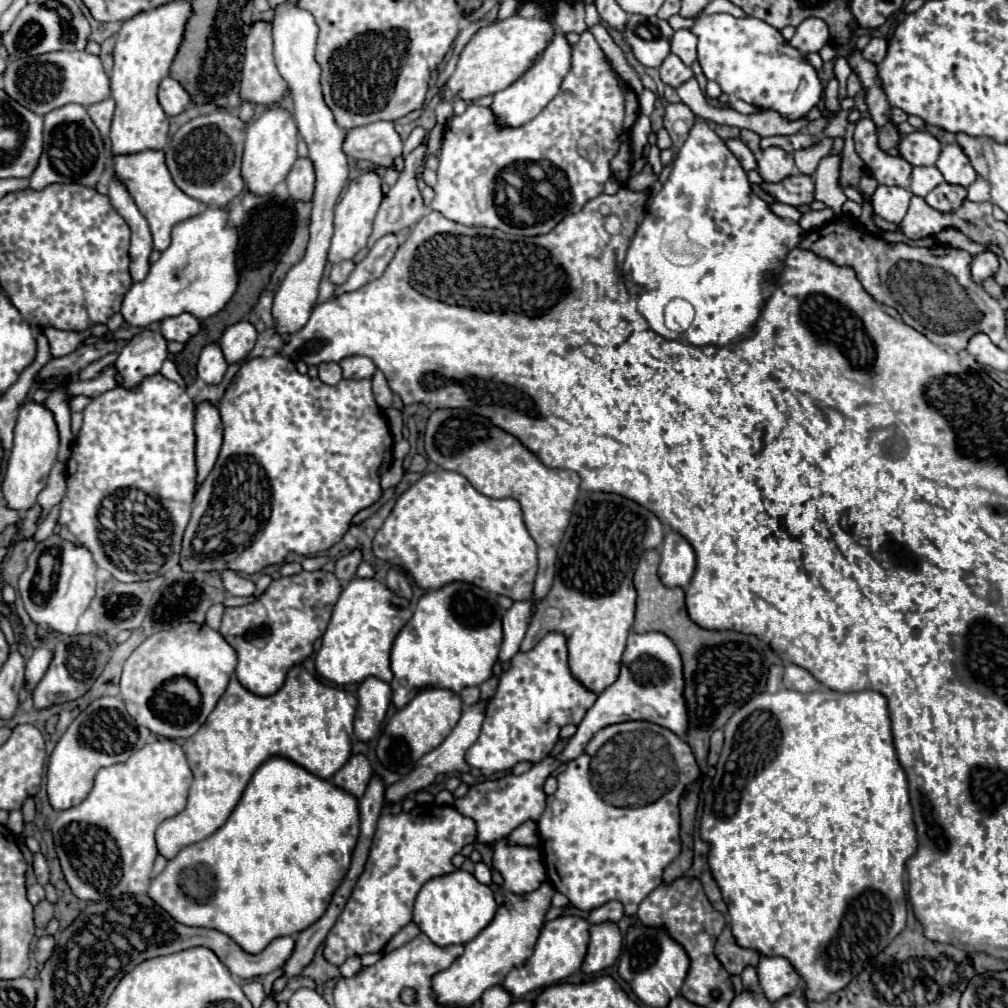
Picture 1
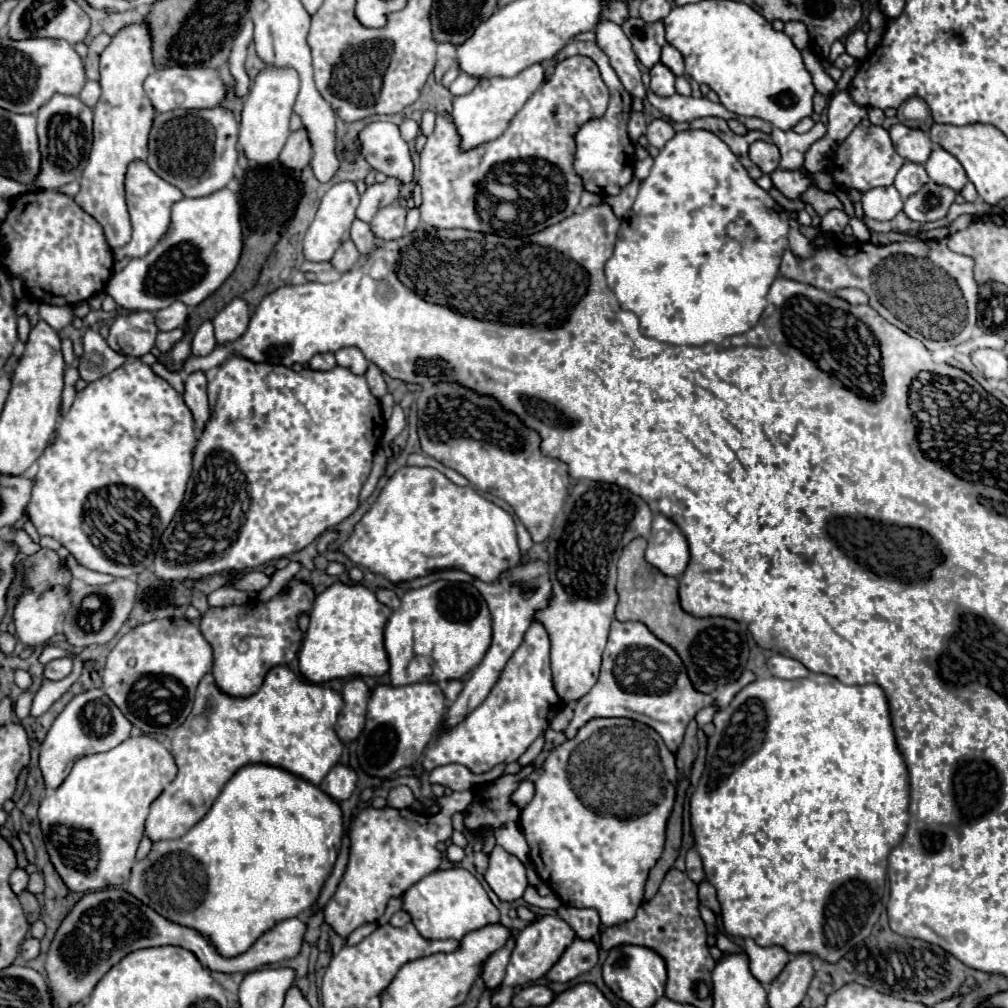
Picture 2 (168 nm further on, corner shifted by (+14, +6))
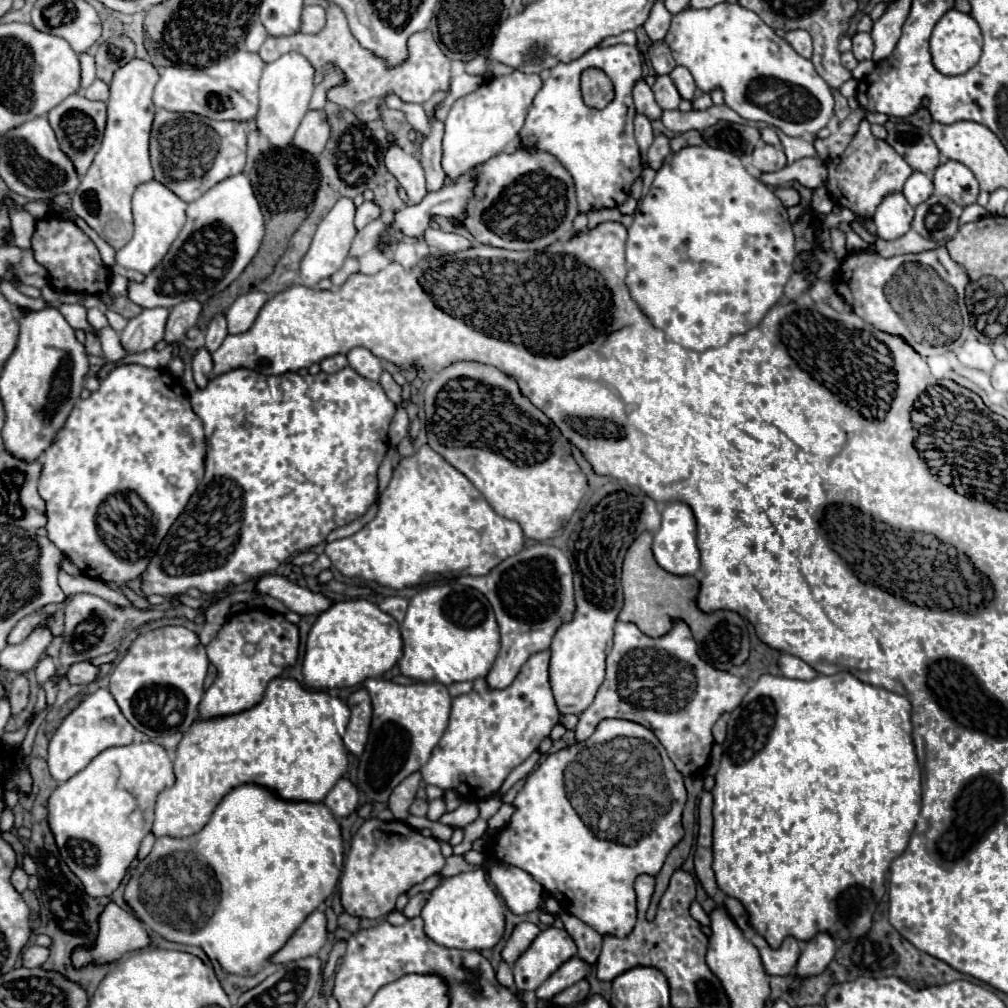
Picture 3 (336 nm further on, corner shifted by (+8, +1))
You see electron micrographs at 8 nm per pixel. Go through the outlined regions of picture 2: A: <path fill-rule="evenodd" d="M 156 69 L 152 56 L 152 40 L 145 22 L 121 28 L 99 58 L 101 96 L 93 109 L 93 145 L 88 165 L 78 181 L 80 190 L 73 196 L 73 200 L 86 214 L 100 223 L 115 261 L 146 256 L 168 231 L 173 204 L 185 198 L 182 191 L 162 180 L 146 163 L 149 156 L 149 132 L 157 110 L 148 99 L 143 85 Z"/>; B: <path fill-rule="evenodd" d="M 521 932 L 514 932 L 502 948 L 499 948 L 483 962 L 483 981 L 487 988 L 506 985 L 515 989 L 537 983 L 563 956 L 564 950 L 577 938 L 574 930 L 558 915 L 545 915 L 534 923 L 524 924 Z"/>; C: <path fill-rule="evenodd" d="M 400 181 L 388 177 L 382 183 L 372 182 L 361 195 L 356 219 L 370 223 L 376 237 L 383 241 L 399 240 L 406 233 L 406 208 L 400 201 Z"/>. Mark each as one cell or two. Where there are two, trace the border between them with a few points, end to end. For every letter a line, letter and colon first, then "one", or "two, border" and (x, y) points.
A: two, border (145, 161), (136, 159), (126, 168), (124, 198), (131, 235), (122, 246), (112, 249)
B: two, border (514, 933), (514, 946), (505, 967), (501, 980), (502, 984)
C: two, border (400, 201), (392, 202), (382, 207), (370, 222)

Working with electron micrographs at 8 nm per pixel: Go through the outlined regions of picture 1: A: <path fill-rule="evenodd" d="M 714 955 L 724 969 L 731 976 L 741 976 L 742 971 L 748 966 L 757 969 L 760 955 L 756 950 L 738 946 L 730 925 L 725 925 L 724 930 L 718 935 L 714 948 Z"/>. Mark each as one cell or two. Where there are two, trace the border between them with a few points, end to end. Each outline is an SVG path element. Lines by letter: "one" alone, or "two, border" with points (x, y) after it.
A: one

